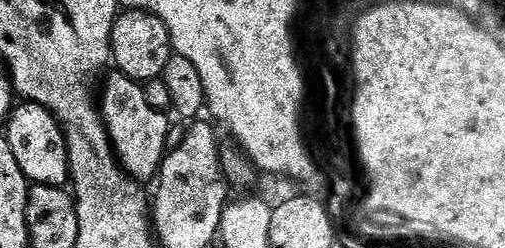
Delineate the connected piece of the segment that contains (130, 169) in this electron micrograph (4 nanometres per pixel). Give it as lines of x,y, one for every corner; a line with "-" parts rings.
113,73
107,79
104,80
103,90
99,95
99,106
101,115
105,118
105,128
109,131
109,139
113,142
113,150
116,151
121,166
125,168
125,173
132,179
156,180
170,146
170,116
164,111
156,111
148,103
145,88
137,80
120,73

